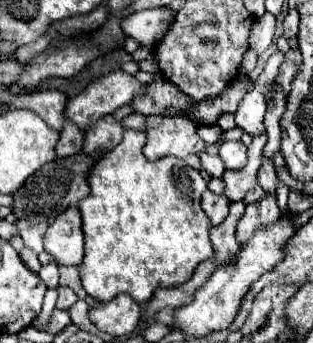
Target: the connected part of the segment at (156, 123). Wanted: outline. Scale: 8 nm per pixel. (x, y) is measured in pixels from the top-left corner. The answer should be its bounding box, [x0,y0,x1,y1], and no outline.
[144,116,206,168]

